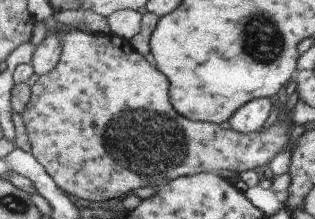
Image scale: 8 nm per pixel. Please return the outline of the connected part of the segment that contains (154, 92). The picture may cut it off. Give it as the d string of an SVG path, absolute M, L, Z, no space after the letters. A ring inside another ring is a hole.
M49 17L47 20L47 28L49 32L59 32L61 30L61 40L63 40L63 52L57 64L57 68L49 74L40 75L39 80L32 86L31 100L25 112L23 112L23 122L27 126L27 134L31 141L31 152L35 158L43 165L43 168L53 177L57 186L67 192L73 198L81 200L111 200L113 198L123 199L131 195L138 188L145 186L153 186L161 188L169 184L171 180L177 180L184 176L191 176L192 174L213 173L221 174L223 170L231 170L232 172L245 172L245 170L255 170L255 168L263 168L265 164L269 164L279 152L287 150L287 146L297 146L297 139L293 140L293 122L290 122L290 117L287 121L275 121L270 128L263 128L259 132L253 134L239 134L235 130L221 128L218 124L209 122L191 122L191 119L181 116L173 104L169 102L169 80L167 76L161 72L157 66L151 66L145 56L134 48L130 41L125 40L123 37L115 35L113 32L106 33L86 33L81 32L67 32L63 30L63 24L57 18Z

